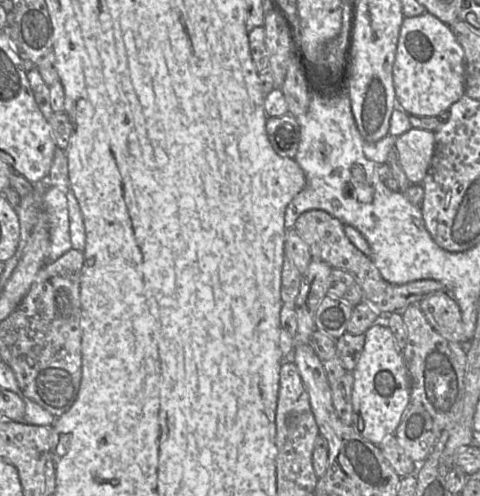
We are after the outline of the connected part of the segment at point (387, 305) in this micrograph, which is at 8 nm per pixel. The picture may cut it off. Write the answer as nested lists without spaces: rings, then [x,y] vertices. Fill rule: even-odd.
[[[309,210],[302,213],[293,227],[308,246],[312,259],[328,264],[332,269],[341,269],[353,276],[362,290],[363,301],[367,302],[377,312],[401,312],[412,304],[418,304],[424,297],[436,293],[446,292],[445,286],[436,280],[417,280],[402,285],[386,282],[380,275],[374,263],[358,250],[347,238],[344,224],[323,210]]]

